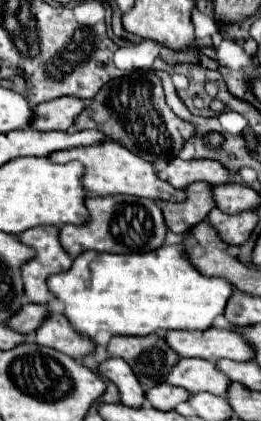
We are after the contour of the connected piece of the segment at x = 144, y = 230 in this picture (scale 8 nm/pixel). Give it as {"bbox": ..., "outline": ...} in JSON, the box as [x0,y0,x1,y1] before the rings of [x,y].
{"bbox":[60,195,166,259],"outline":[[[114,195],[114,197],[86,197],[84,205],[90,213],[86,225],[60,227],[60,243],[72,259],[86,249],[106,253],[146,253],[164,245],[166,225],[156,201],[144,197]]]}

